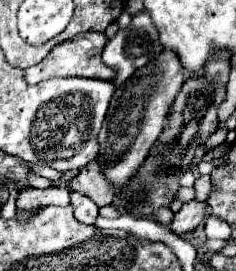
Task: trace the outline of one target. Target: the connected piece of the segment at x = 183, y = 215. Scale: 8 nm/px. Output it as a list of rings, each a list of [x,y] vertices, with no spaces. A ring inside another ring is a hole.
[[[190,201],[190,203],[182,205],[182,209],[174,215],[174,221],[170,223],[172,233],[186,235],[186,233],[190,233],[190,229],[196,229],[202,223],[204,207],[206,207],[206,203],[198,203],[198,201]]]

